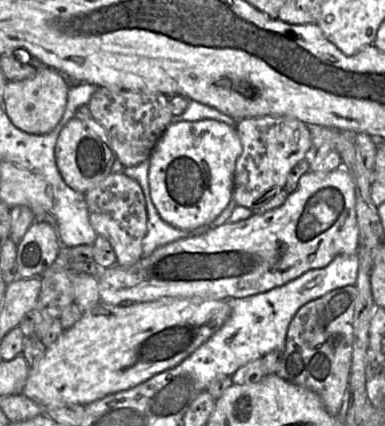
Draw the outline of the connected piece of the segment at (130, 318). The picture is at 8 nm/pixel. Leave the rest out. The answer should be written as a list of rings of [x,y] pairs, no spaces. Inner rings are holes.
[[[162,297],[147,302],[112,305],[98,302],[58,339],[47,347],[44,357],[29,375],[22,394],[43,408],[67,404],[87,405],[107,395],[135,387],[186,359],[227,321],[231,314],[228,300],[201,297]]]

